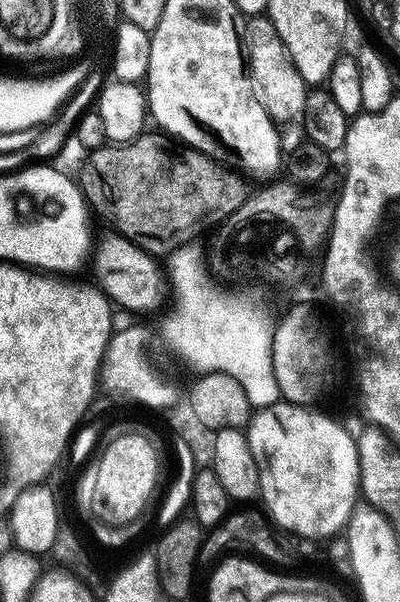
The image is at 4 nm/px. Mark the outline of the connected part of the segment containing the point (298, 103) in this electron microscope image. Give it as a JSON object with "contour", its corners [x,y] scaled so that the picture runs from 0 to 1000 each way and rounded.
{"contour":[[[628,27],[608,43],[608,73],[618,120],[628,131],[628,145],[673,199],[688,208],[698,223],[698,241],[710,251],[743,246],[743,239],[763,234],[758,221],[758,193],[763,166],[773,148],[770,138],[743,120],[703,60],[693,60],[693,47],[683,47],[678,32],[665,27]]]}

